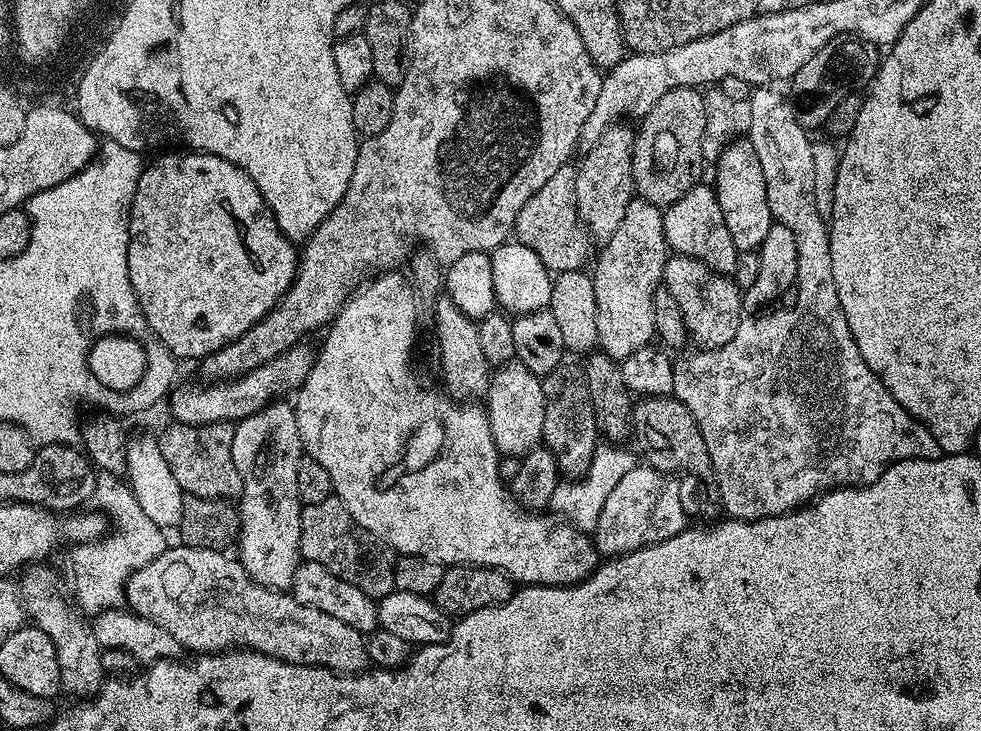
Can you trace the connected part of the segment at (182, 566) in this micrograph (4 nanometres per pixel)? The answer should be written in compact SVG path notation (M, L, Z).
M181 543L180 548L165 547L154 562L142 566L126 585L126 604L137 616L158 622L181 646L192 654L215 654L229 650L251 650L291 664L305 664L311 668L328 668L337 674L355 674L369 667L365 633L346 626L330 614L322 614L314 606L298 602L284 590L267 588L250 578L235 555L224 550L191 548Z

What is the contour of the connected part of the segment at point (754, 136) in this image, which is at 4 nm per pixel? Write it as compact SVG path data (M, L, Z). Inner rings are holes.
M760 86L755 89L756 92L748 100L748 132L746 132L746 139L754 146L754 150L758 154L758 166L762 166L762 178L766 178L766 202L770 202L770 214L773 221L781 223L782 226L786 226L787 229L794 234L794 241L797 242L798 252L798 268L797 268L797 281L800 289L798 290L798 303L793 308L780 308L775 310L776 312L770 312L774 310L764 310L759 314L748 314L741 319L738 330L734 334L734 338L730 338L730 342L726 342L726 346L721 348L710 348L707 350L693 351L693 356L684 356L681 360L677 359L674 363L674 390L672 395L677 400L682 402L682 406L686 406L686 410L690 410L690 414L694 414L694 422L698 422L698 430L702 430L702 438L706 442L706 450L710 454L710 462L712 463L712 469L716 475L716 481L718 482L718 490L720 491L719 507L725 508L727 515L733 520L761 520L767 516L781 516L787 512L793 512L795 508L803 508L812 503L817 496L823 496L825 492L831 492L834 488L854 488L861 484L869 484L878 479L888 467L892 464L897 464L900 460L936 460L942 454L938 442L930 434L930 430L920 421L915 420L912 415L903 408L899 402L895 400L890 394L890 390L886 390L886 386L882 386L882 382L874 374L874 370L870 370L870 366L866 366L866 358L862 358L862 354L858 350L858 342L854 342L854 334L850 334L850 326L846 322L846 314L842 310L842 306L838 302L838 290L836 289L836 283L834 282L834 274L832 273L832 259L830 258L830 234L828 233L829 221L822 214L818 214L818 206L814 202L814 154L812 153L813 141L808 140L809 133L802 127L796 117L797 109L794 107L793 101L789 99L787 95L783 96L782 93L776 92L775 87L772 86Z

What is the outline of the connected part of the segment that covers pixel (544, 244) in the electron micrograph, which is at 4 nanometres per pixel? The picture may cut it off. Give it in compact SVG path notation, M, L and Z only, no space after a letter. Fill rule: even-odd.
M571 163L563 164L558 174L554 174L554 178L550 178L546 186L542 186L542 190L518 210L514 236L522 246L534 250L552 274L578 272L585 267L588 255L589 260L593 255L593 241L588 229L581 224L580 211L576 208L576 168Z

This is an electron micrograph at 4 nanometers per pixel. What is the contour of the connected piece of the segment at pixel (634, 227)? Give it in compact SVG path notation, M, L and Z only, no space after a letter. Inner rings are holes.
M634 198L626 206L626 214L622 222L618 222L618 230L603 245L604 248L595 257L596 269L590 275L594 282L594 298L598 301L598 338L599 349L614 361L625 360L634 354L634 350L642 350L653 343L656 335L654 326L654 302L652 293L661 287L664 279L664 267L670 255L666 234L664 233L664 214L659 204L651 204L645 200Z

